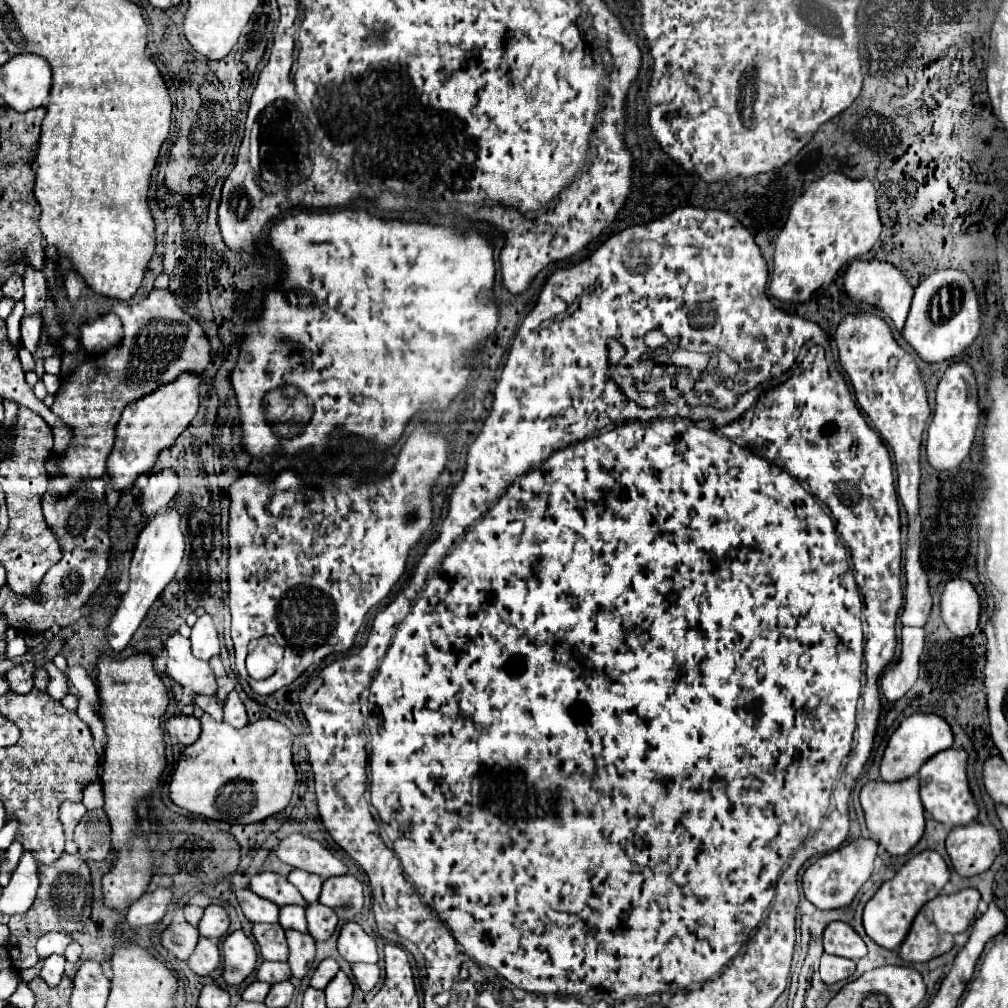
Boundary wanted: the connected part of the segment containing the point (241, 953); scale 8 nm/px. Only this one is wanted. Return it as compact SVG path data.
M241 929L227 935L223 943L223 961L225 961L223 979L229 985L239 985L255 969L257 965L255 945Z

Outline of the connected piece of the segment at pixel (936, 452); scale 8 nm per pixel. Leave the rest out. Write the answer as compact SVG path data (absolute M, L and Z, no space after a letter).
M959 359L947 367L939 385L937 385L937 399L935 399L935 413L931 425L927 429L927 459L929 463L943 471L957 467L967 455L975 439L975 431L979 425L979 397L977 397L977 381L973 369L967 361Z

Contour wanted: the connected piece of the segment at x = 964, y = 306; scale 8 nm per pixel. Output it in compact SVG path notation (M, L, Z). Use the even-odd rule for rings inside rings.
M939 269L917 285L907 323L905 341L929 363L961 355L979 333L979 301L969 275L961 269Z

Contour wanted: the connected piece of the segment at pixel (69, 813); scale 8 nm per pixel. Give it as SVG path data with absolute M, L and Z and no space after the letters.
M63 801L59 807L59 819L65 827L65 837L71 839L73 837L73 829L75 825L81 821L81 817L85 815L85 805L81 801Z

